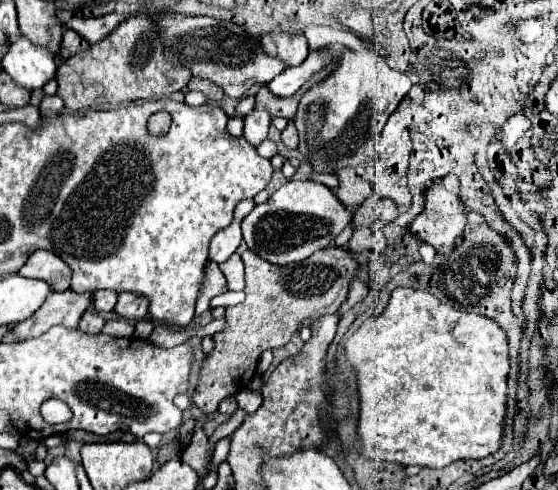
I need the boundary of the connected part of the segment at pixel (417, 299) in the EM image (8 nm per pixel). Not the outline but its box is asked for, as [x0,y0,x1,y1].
[345,287,509,469]

